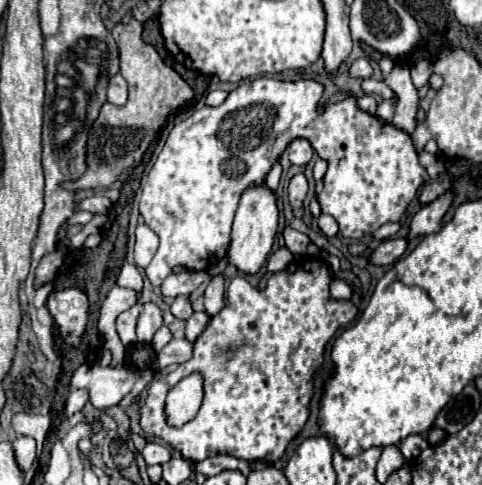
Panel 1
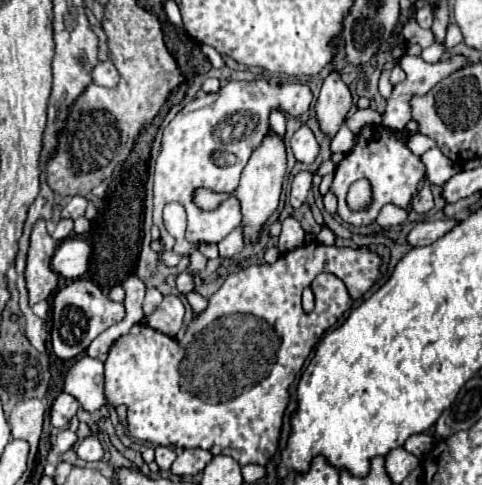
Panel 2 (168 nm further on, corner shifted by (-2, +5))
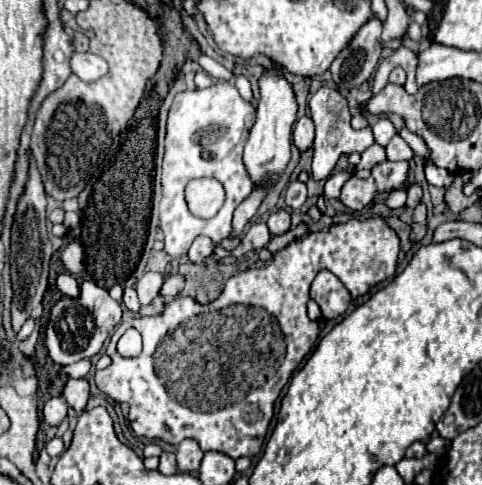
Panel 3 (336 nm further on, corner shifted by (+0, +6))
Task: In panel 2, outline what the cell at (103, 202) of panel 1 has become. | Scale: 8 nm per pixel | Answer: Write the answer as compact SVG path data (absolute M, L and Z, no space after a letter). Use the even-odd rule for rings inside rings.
M74 196L64 208L62 208L62 218L78 218L78 216L84 216L84 212L86 212L86 206L88 206L88 202L82 198L82 196Z

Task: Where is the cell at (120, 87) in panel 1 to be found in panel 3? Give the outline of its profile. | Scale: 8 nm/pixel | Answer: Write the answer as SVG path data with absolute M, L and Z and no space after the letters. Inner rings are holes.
M74 53L70 65L82 81L98 81L104 73L108 73L108 63L92 53Z

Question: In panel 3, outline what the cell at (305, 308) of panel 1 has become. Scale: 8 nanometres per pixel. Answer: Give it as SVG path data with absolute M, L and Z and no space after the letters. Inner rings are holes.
M350 219L344 225L332 225L328 233L310 233L310 237L306 237L304 241L292 243L286 249L274 253L268 265L250 267L230 277L220 297L214 299L210 305L200 305L190 297L178 297L166 307L162 315L136 315L120 323L106 347L112 365L102 371L96 371L96 385L112 401L130 403L128 421L138 437L146 437L150 441L162 439L170 445L178 445L184 439L194 439L198 441L202 451L220 451L232 459L254 457L264 445L264 437L274 415L274 403L282 387L288 383L288 379L300 365L300 357L306 357L310 353L320 333L321 326L318 321L308 319L306 315L306 301L310 299L308 289L312 291L312 299L316 299L322 317L326 321L336 319L348 309L352 298L366 295L374 285L396 273L398 251L400 241L382 219ZM130 327L138 329L144 341L142 353L134 359L122 357L116 351L118 337Z

